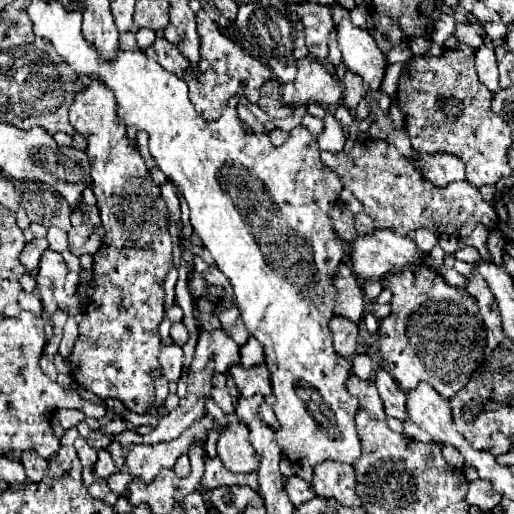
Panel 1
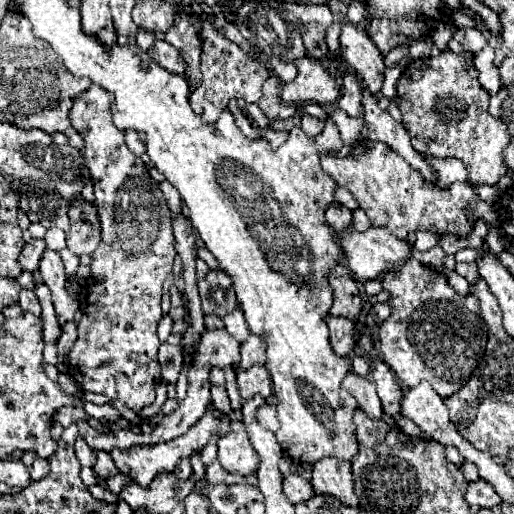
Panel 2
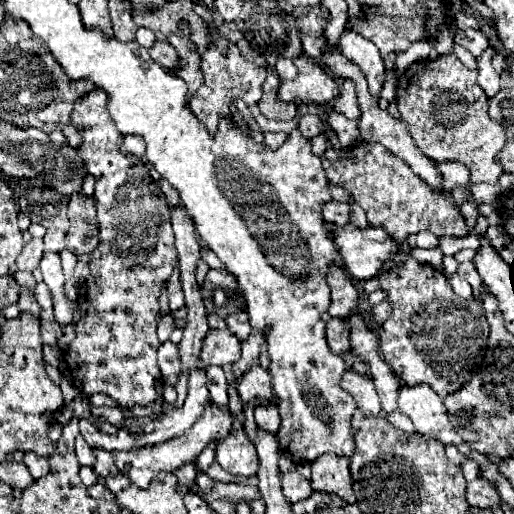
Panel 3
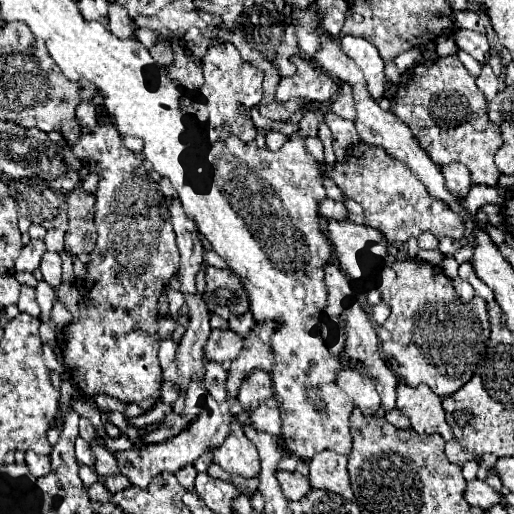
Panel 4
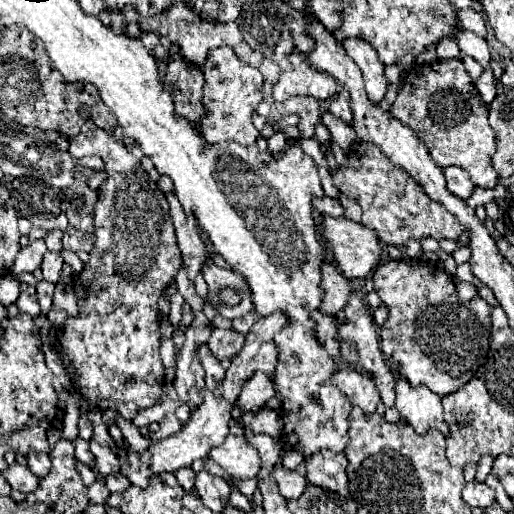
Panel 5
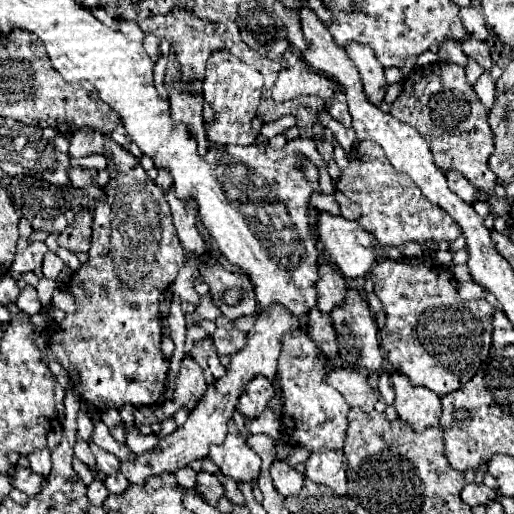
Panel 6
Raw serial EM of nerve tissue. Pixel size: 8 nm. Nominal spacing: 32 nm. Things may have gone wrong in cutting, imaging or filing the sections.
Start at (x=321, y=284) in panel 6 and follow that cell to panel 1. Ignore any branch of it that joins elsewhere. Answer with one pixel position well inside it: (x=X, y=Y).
(x=351, y=304)

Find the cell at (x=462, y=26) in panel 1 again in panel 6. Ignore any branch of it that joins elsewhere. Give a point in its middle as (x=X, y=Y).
(x=473, y=48)

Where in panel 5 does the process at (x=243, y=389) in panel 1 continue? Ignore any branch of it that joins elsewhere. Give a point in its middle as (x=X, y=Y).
(x=254, y=394)

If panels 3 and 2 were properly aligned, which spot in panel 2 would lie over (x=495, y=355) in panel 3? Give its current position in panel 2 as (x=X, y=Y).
(x=495, y=355)

